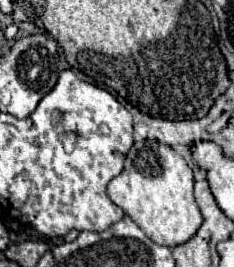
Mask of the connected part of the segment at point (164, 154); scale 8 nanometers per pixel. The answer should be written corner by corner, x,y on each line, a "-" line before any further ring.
135,141
123,171
107,185
109,199
131,217
157,245
177,247
189,241
201,227
201,211
193,199
193,171
169,145
157,141

